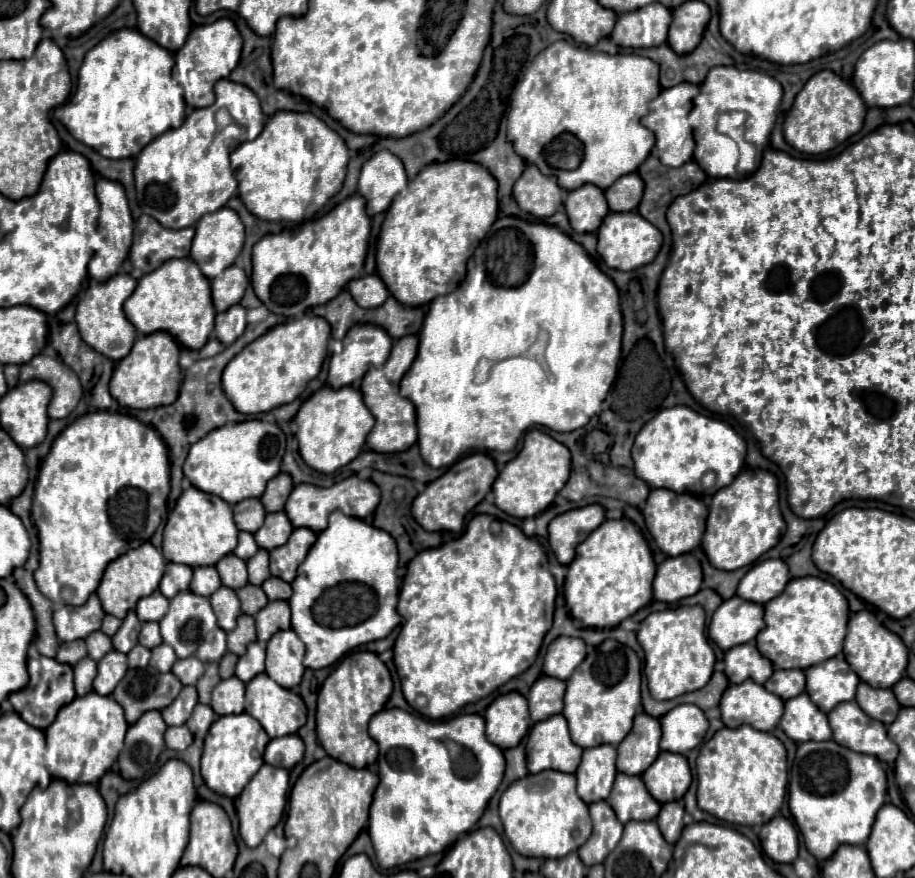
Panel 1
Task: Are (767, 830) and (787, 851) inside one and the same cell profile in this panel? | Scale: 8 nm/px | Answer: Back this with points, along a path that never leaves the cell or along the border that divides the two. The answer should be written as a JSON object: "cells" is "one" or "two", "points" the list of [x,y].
{"cells":"one","points":[[789,841]]}

